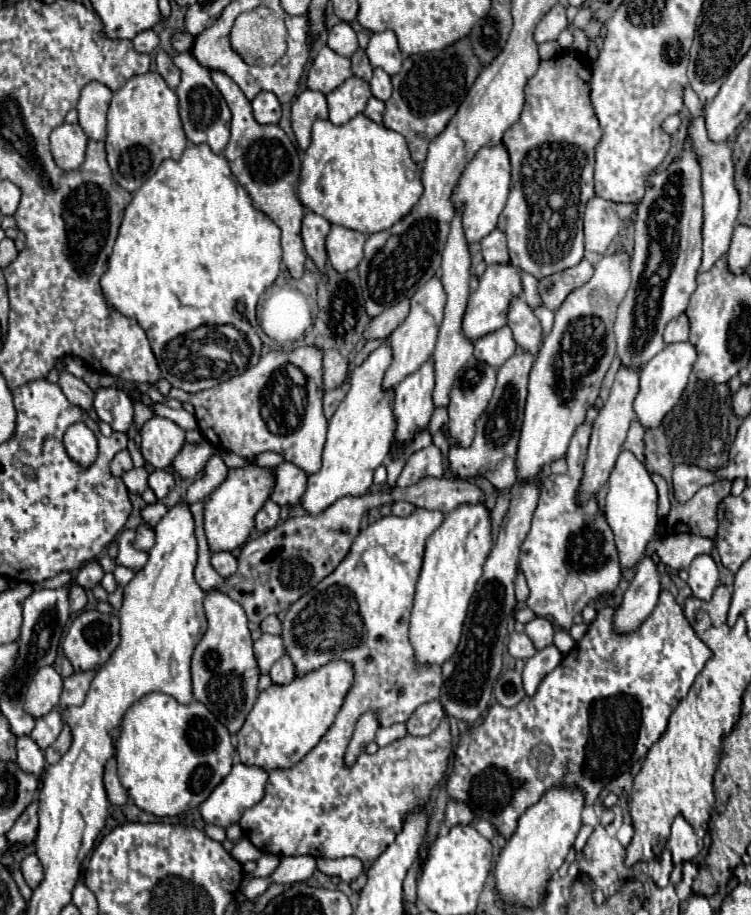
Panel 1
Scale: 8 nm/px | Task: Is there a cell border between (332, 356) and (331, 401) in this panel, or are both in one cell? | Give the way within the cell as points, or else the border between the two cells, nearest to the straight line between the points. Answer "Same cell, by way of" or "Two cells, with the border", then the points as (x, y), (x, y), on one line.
Two cells, with the border (325, 391), (335, 390), (336, 388), (343, 386), (348, 381)

